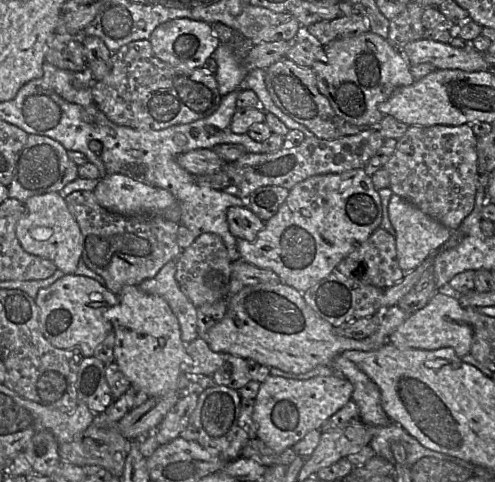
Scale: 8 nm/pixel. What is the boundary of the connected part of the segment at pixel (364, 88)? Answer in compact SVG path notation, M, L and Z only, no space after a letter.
M367 32L367 33L360 34L358 36L337 39L332 41L328 45L324 46L324 54L320 59L318 59L314 63L312 68L317 77L317 85L320 93L323 94L328 99L331 107L340 118L360 128L377 128L377 126L379 125L379 123L382 121L384 117L384 115L378 110L378 105L386 101L392 95L392 93L396 88L400 86L409 86L415 82L415 79L410 72L410 66L411 65L409 65L406 58L402 54L402 51L399 51L398 49L396 49L388 41L388 39L382 38L381 36L375 33Z

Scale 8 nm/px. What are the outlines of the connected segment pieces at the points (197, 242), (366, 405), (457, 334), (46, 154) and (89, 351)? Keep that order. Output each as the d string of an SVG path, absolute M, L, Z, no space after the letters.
M203 233L196 237L176 259L175 279L190 302L199 308L213 304L228 295L231 281L231 265L227 248L222 239L213 233Z
M338 355L335 357L333 366L340 376L347 379L353 385L354 392L351 400L356 403L359 410L360 419L365 425L383 427L392 422L382 407L380 389L371 378L369 378L354 363L347 360L343 355Z
M440 289L423 308L408 315L391 334L389 343L400 349L436 350L452 348L458 357L470 355L473 328L458 296Z
M28 134L27 141L17 154L13 178L8 187L9 197L25 201L35 195L61 192L64 186L78 177L78 166L69 158L67 150L56 140Z
M65 274L50 286L40 288L34 300L44 337L54 347L79 351L84 357L94 356L96 348L112 330L112 324L104 318L104 313L119 303L118 296L99 282L77 274Z

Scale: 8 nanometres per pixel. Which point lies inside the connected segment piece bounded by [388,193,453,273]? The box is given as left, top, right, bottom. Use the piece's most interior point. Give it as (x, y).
(417, 236)

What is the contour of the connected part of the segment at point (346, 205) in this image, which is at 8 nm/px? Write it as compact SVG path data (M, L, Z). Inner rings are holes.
M355 169L315 175L297 183L253 241L236 241L243 260L272 270L280 282L303 293L336 270L342 259L380 228L381 222L382 204L371 172Z

